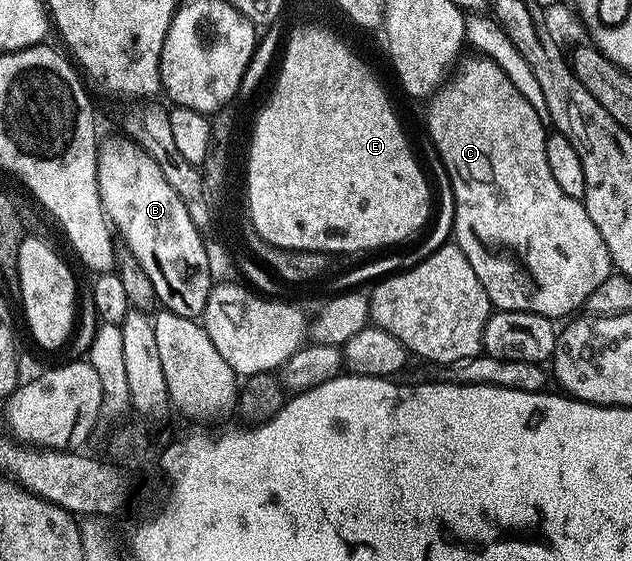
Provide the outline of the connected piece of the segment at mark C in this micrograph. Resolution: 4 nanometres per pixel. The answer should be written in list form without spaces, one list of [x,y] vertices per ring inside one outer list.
[[[485,56],[476,57],[478,58],[466,59],[457,68],[456,75],[452,79],[449,77],[431,95],[430,101],[427,103],[427,105],[429,104],[428,134],[432,137],[429,139],[431,145],[435,146],[437,153],[440,154],[442,164],[448,174],[450,187],[453,190],[453,200],[456,207],[456,217],[452,226],[455,245],[460,247],[466,260],[470,260],[470,268],[474,268],[474,276],[478,276],[486,296],[492,301],[496,310],[525,310],[531,314],[541,314],[543,318],[559,320],[559,318],[565,317],[564,319],[567,319],[569,316],[575,315],[579,311],[576,309],[587,303],[594,288],[598,288],[598,284],[602,284],[602,280],[606,280],[606,276],[613,273],[612,257],[606,248],[606,240],[602,240],[602,232],[598,232],[598,228],[594,228],[594,220],[590,220],[583,201],[574,196],[566,196],[566,192],[562,192],[558,180],[554,180],[554,175],[550,172],[550,163],[546,161],[548,134],[546,129],[544,130],[545,119],[540,118],[538,112],[534,112],[534,108],[530,108],[530,100],[526,100],[526,96],[522,96],[522,92],[518,92],[518,88],[510,80],[510,76],[502,70],[495,59]]]

